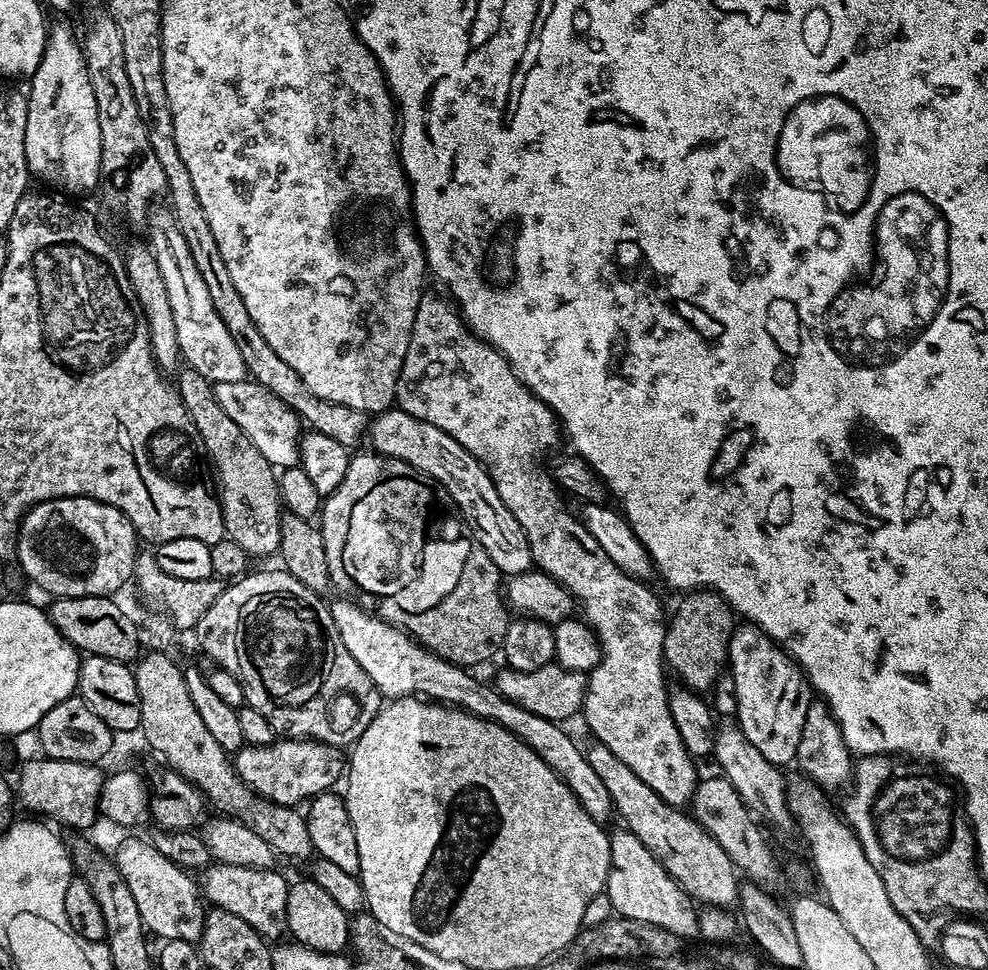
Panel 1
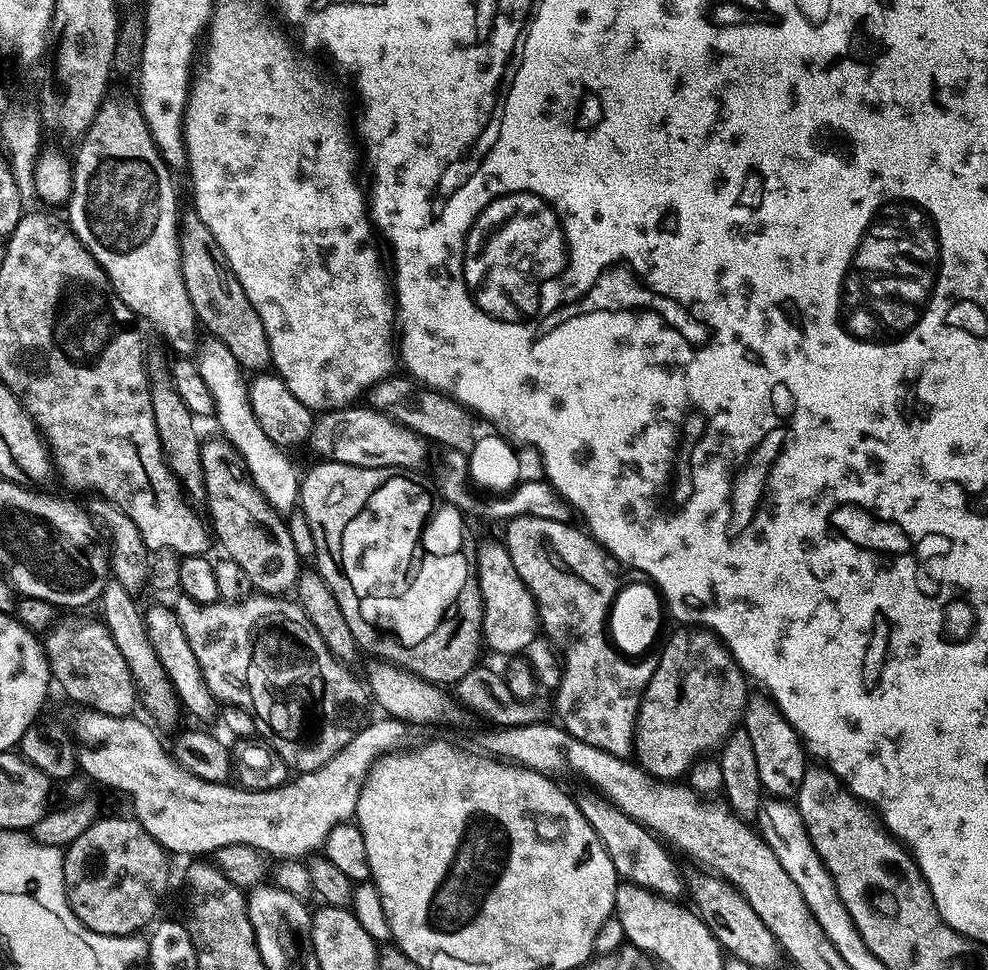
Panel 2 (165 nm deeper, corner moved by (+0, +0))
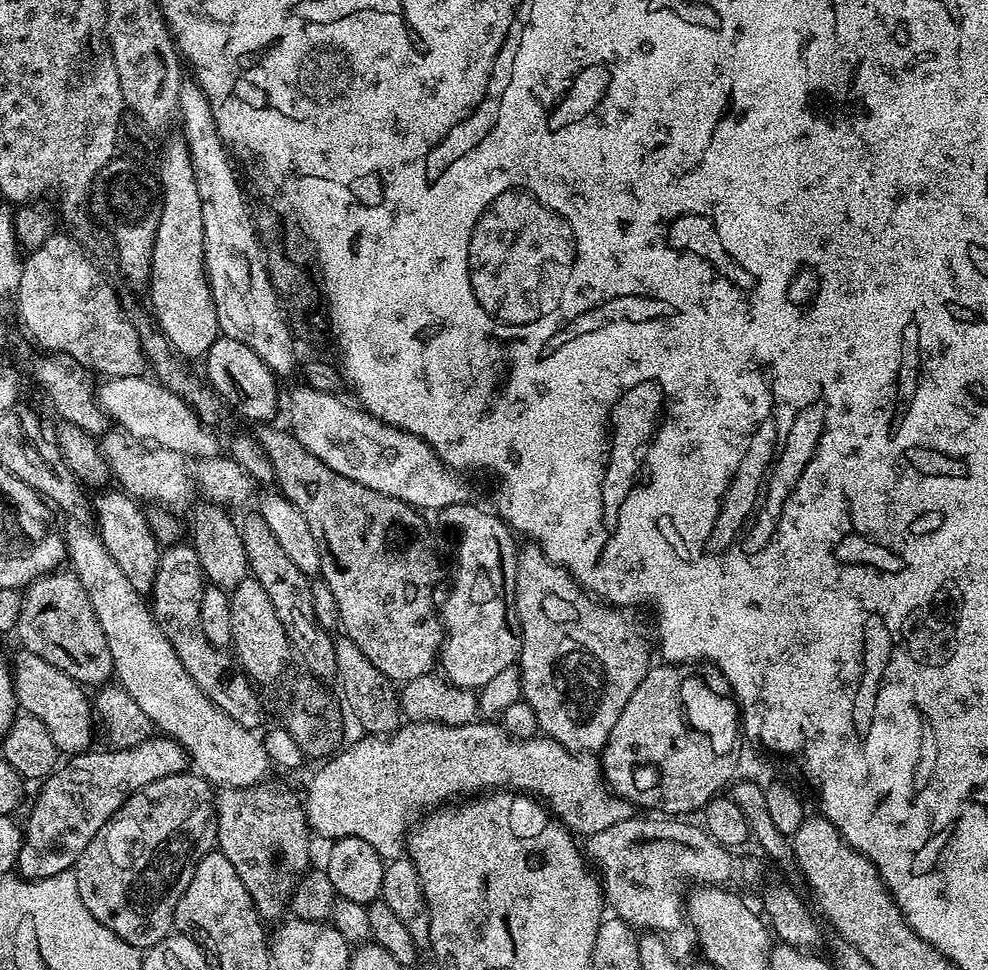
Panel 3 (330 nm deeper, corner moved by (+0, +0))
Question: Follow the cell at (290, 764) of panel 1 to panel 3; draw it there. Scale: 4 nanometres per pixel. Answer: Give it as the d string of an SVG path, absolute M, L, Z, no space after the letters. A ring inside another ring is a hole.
M153 734L147 740L138 742L138 746L129 748L109 747L108 752L89 750L69 755L68 760L59 765L56 771L45 776L39 785L40 793L32 804L32 813L28 816L28 825L22 828L22 839L15 871L25 880L41 880L52 878L54 874L69 871L75 865L76 859L90 846L90 838L110 822L110 818L127 802L142 786L150 786L150 782L158 782L158 778L173 776L179 772L187 772L190 768L188 752L173 740L171 736Z

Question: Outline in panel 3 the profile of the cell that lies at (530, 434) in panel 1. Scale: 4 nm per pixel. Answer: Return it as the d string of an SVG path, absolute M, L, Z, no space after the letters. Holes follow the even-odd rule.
M534 542L525 544L528 545L525 548L523 545L516 554L514 601L514 620L520 638L520 695L530 710L534 710L534 718L538 718L543 735L566 746L566 750L571 752L599 753L606 738L610 738L610 730L614 730L614 722L618 722L618 714L622 714L626 702L630 702L630 694L638 690L654 660L647 646L628 625L623 611L585 592L568 569L550 562L550 558L546 558L544 551Z

